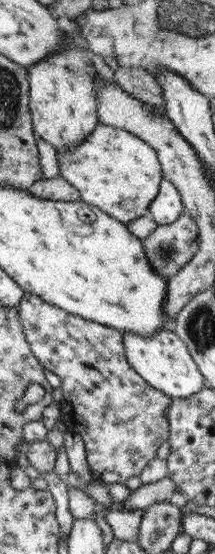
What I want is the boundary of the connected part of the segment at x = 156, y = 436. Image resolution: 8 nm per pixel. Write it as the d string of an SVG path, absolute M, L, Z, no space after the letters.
M22 292L17 308L17 318L30 351L44 369L55 374L60 380L59 390L63 398L58 406L63 414L63 424L67 431L82 438L87 452L86 461L91 468L93 468L93 448L97 450L97 462L103 464L103 470L93 480L104 485L124 484L127 478L138 476L143 466L156 457L157 448L168 439L166 412L172 399L149 386L127 364L122 333L119 330L69 314L30 293Z

